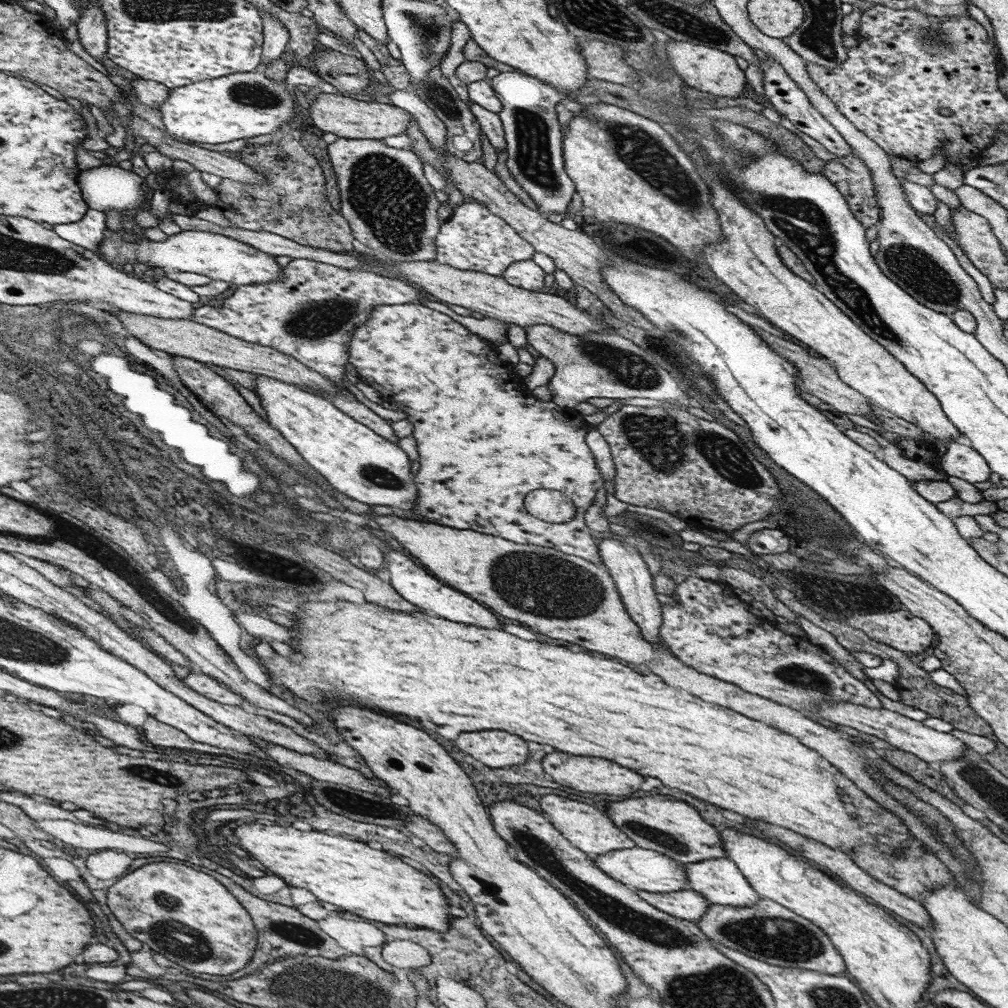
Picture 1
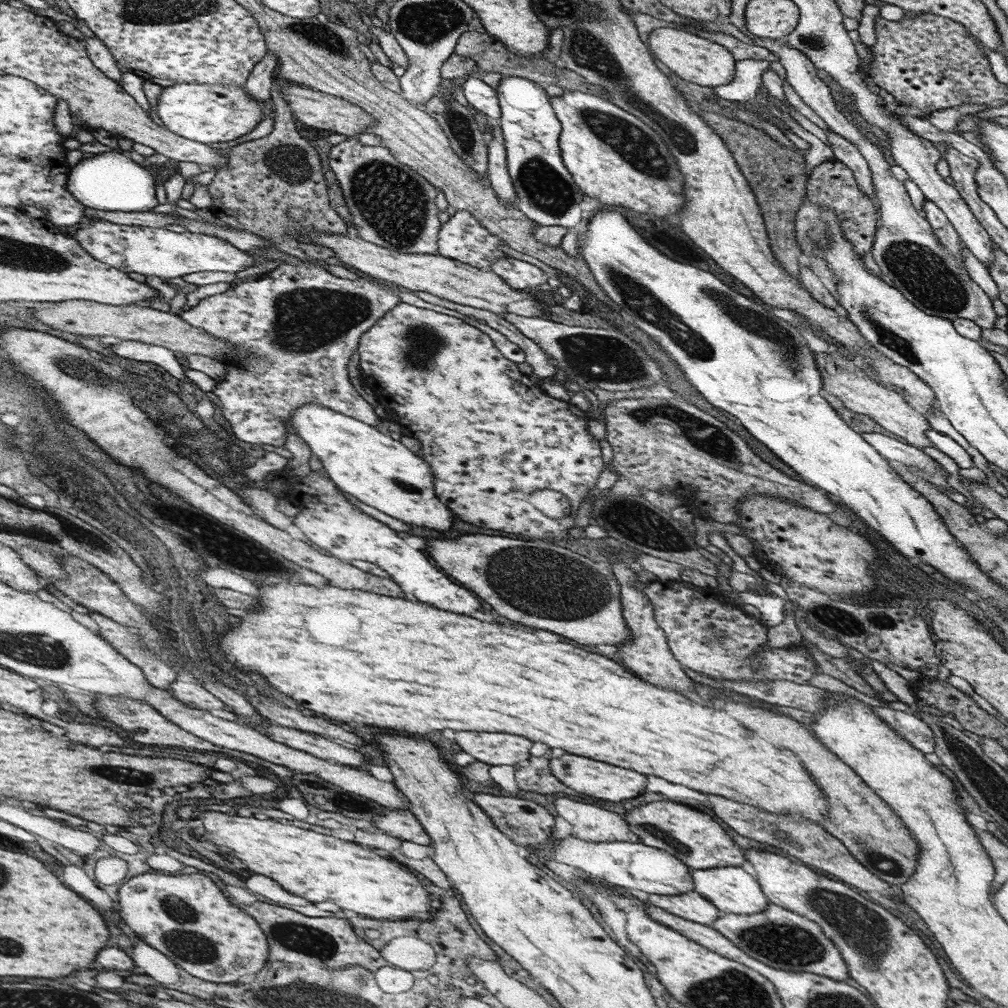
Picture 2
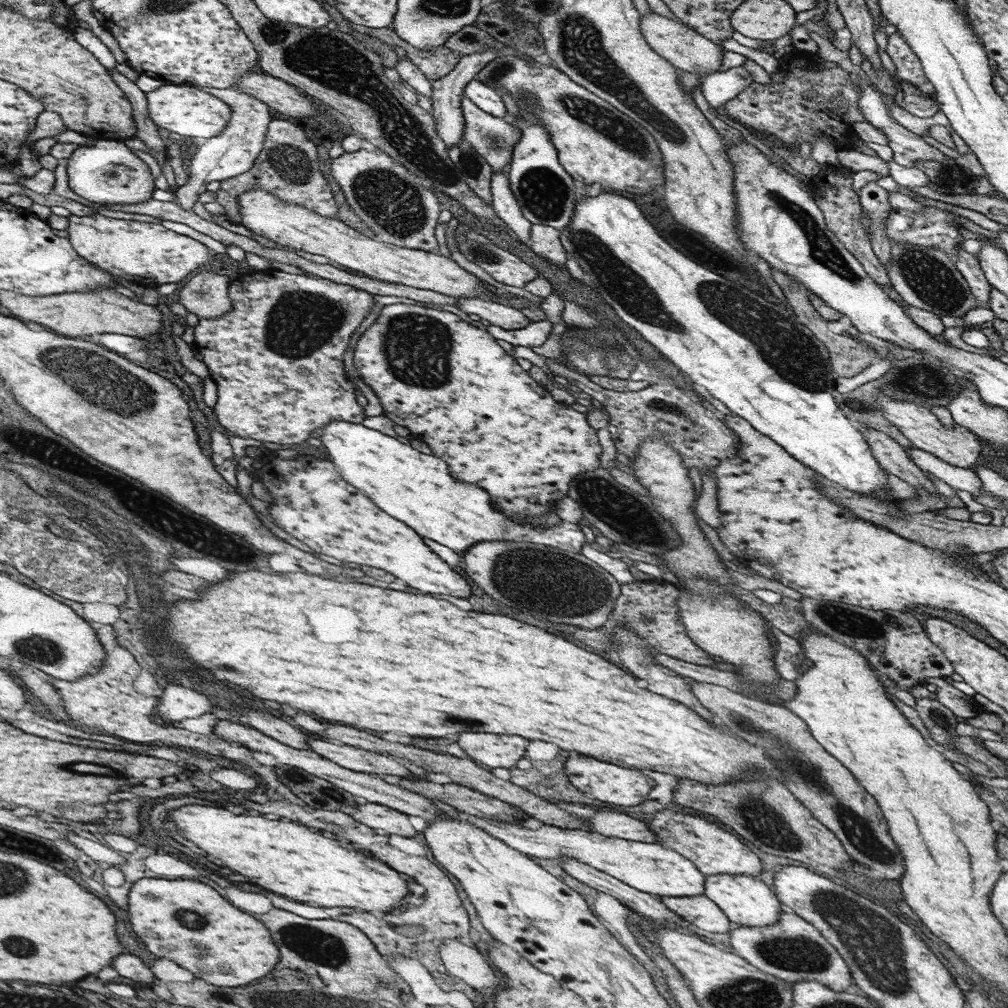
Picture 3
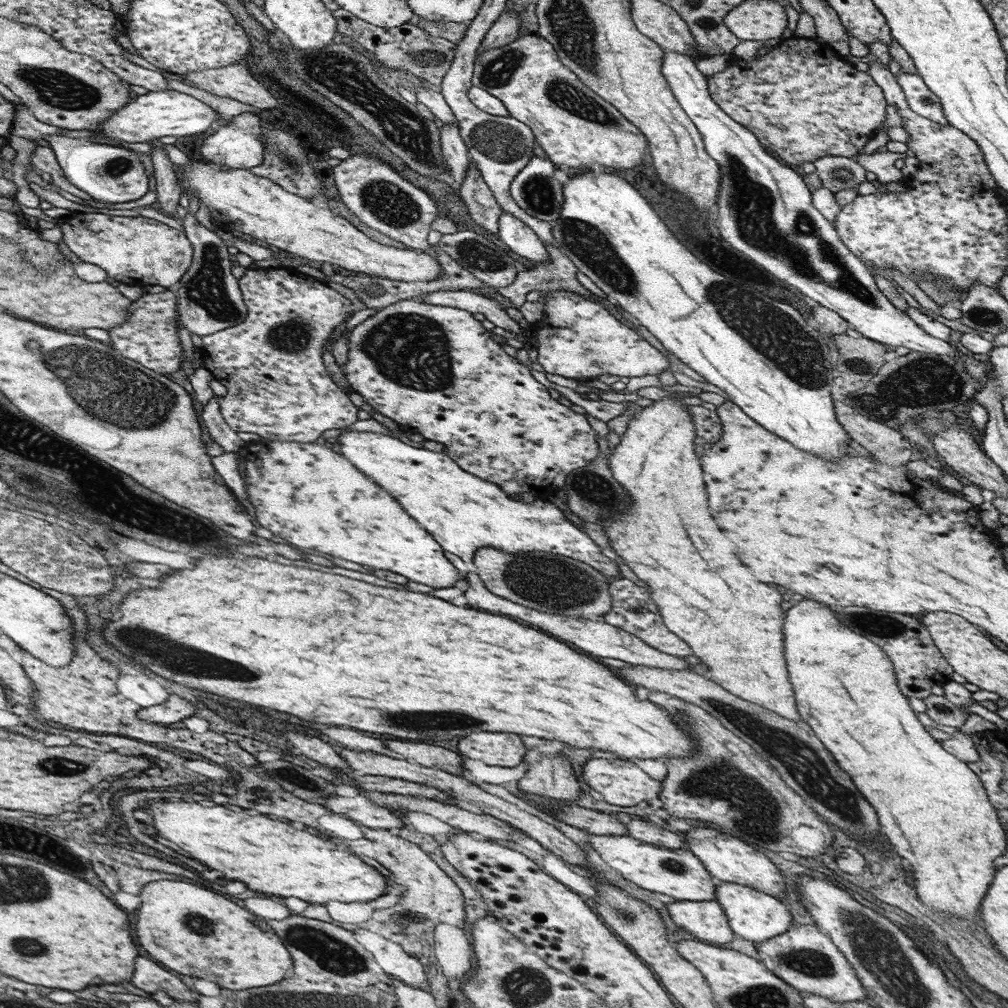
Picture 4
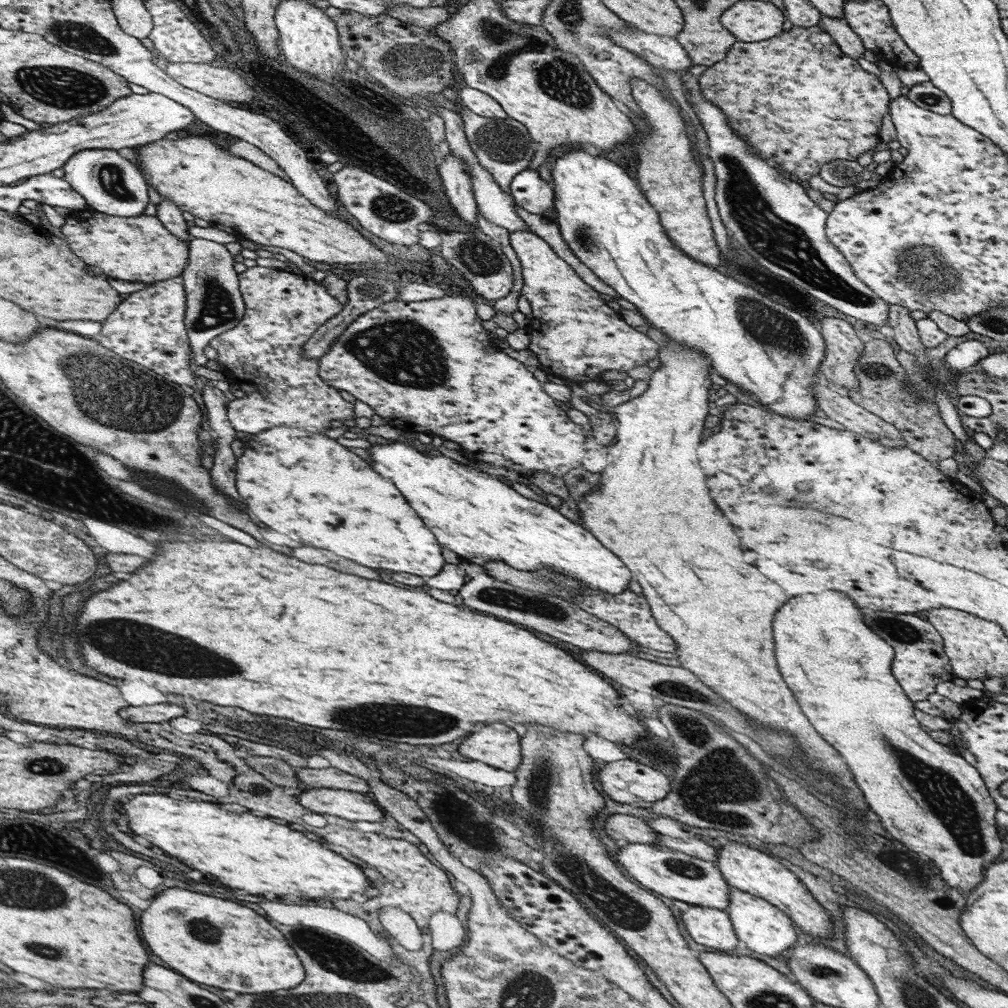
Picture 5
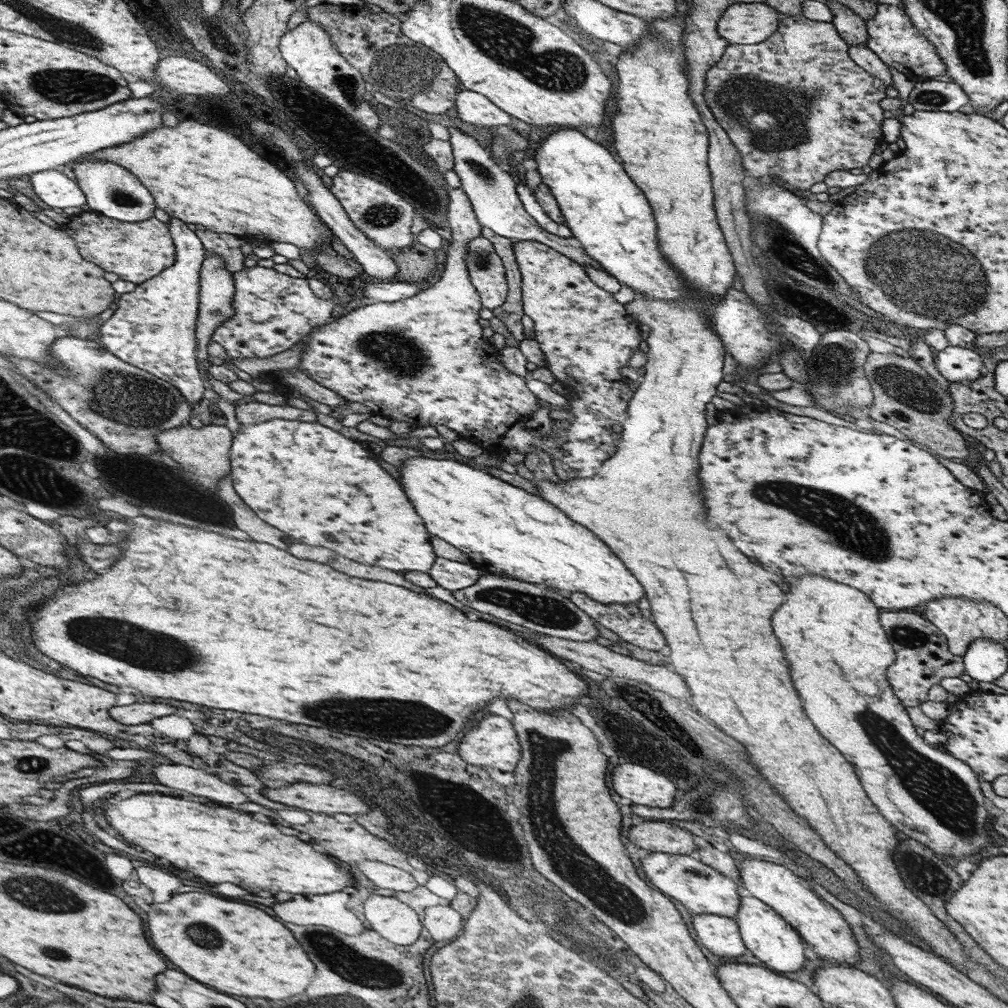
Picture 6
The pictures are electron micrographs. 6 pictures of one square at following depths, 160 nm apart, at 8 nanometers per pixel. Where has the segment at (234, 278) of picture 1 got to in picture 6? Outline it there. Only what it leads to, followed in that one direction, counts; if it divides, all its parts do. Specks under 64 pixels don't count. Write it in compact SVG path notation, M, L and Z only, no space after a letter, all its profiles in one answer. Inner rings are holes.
M91 210L72 216L64 227L75 238L79 252L85 258L108 272L118 274L122 280L137 285L166 271L176 262L176 250L170 238L171 232L168 232L169 226L156 217L142 222L124 222Z

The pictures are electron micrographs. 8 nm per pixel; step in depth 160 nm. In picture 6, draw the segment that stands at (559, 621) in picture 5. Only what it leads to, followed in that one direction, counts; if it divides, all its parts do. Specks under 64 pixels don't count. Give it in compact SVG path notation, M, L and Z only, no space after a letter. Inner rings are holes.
M487 574L482 575L478 581L465 586L462 590L455 590L452 593L456 600L478 612L496 616L512 624L520 624L540 634L578 642L592 642L601 636L598 628L594 626L595 620L578 608L569 598L560 595L558 589Z

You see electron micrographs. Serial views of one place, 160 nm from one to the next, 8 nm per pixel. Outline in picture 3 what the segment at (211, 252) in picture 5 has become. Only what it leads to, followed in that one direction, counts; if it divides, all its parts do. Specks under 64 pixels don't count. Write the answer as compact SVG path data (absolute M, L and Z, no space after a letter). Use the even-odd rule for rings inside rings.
M195 86L202 92L211 93L212 96L219 97L225 104L231 106L234 114L228 126L218 135L207 139L190 160L188 167L189 179L186 184L179 187L175 192L177 200L181 204L182 210L190 210L196 204L198 196L206 191L206 184L214 180L223 181L239 174L248 172L255 163L265 143L265 134L267 133L272 116L268 104L256 100L250 94L238 92L234 88L218 89L208 88L207 86ZM210 264L178 292L180 304L200 319L221 317L231 311L233 303L229 296L231 280L221 269L216 273L209 268Z

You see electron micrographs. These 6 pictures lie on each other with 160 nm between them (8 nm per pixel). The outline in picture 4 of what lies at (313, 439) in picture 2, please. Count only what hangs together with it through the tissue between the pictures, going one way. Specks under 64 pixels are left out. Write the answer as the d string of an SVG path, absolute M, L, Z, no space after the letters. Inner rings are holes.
M343 429L337 438L337 443L340 446L340 454L348 456L348 461L356 466L360 473L367 474L368 478L376 480L376 484L380 484L382 488L388 488L388 492L392 492L392 496L396 496L396 500L400 500L400 504L404 504L404 508L408 508L408 512L412 512L412 516L416 516L416 520L420 520L420 524L424 524L424 528L428 528L428 532L436 536L435 539L443 545L448 554L455 554L464 562L472 563L476 552L484 546L494 546L504 552L540 550L540 552L552 552L584 561L596 572L606 576L606 580L610 581L612 576L621 578L619 564L606 557L582 527L566 519L564 512L556 507L552 500L533 504L513 500L508 492L498 485L460 468L444 452L438 454L430 450L414 448L392 436Z

